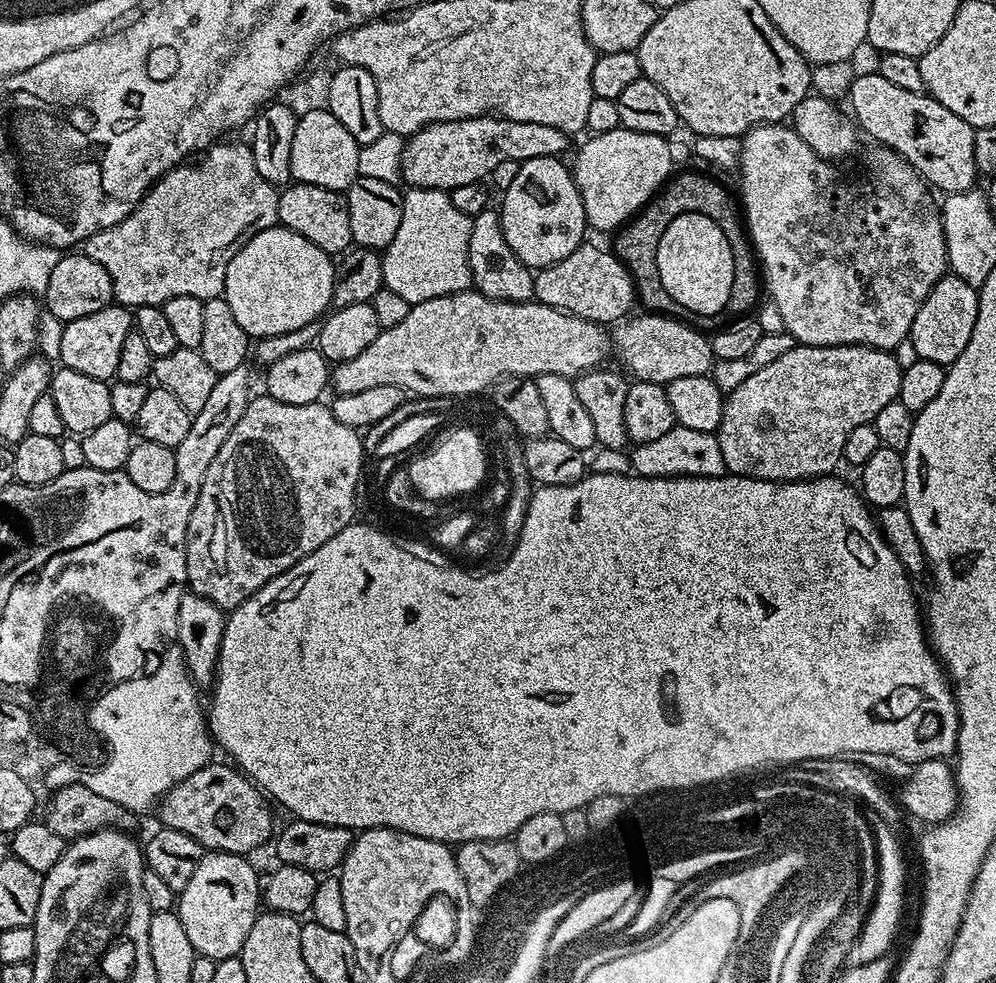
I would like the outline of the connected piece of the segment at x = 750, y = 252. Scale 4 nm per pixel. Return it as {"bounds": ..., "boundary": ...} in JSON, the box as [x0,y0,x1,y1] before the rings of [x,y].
{"bounds":[671,172,762,318],"boundary":[[[680,172],[671,178],[676,181],[676,212],[680,214],[680,208],[704,208],[704,216],[708,212],[712,212],[712,218],[716,216],[713,222],[720,220],[720,224],[724,224],[722,234],[732,236],[732,240],[736,240],[734,277],[736,278],[736,284],[740,284],[740,288],[736,288],[736,292],[730,290],[726,312],[732,318],[741,314],[751,313],[753,311],[752,307],[756,304],[756,299],[760,296],[760,292],[762,296],[762,276],[758,271],[758,264],[754,259],[754,249],[749,237],[746,235],[746,228],[742,223],[742,216],[738,211],[737,201],[734,199],[734,196],[734,201],[732,201],[731,194],[718,181],[711,180],[710,177],[703,176],[700,172]]]}

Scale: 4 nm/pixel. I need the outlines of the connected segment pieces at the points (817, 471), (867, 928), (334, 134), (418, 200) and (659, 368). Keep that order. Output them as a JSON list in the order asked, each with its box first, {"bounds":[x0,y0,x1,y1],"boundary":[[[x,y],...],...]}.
[{"bounds":[716,344,902,482],"boundary":[[[797,344],[782,358],[777,358],[775,362],[770,362],[770,366],[762,366],[758,374],[750,374],[738,390],[727,393],[724,409],[722,410],[722,422],[716,429],[718,446],[722,446],[722,458],[725,469],[734,476],[749,476],[755,480],[778,480],[787,482],[789,480],[812,480],[815,476],[831,476],[837,471],[836,467],[841,467],[844,459],[844,447],[846,438],[850,438],[850,433],[857,426],[872,423],[872,419],[878,414],[878,410],[883,410],[890,406],[892,400],[900,395],[900,383],[902,382],[902,364],[896,361],[891,351],[883,348],[867,348],[861,344],[843,344],[842,346],[810,346],[809,344]]]},{"bounds":[854,807,906,960],"boundary":[[[865,807],[863,816],[872,830],[876,845],[878,860],[878,886],[874,891],[874,904],[867,916],[863,919],[861,929],[856,940],[860,948],[854,952],[854,960],[870,960],[880,952],[889,953],[902,918],[904,910],[904,894],[906,892],[906,864],[902,856],[902,850],[898,842],[897,833],[888,833],[884,822],[878,818],[874,810]]]},{"bounds":[290,109,361,193],"boundary":[[[328,109],[313,110],[299,117],[294,130],[294,142],[290,145],[290,170],[292,180],[297,184],[309,184],[310,186],[322,186],[326,190],[347,193],[348,187],[356,181],[358,172],[358,156],[361,145],[356,143],[354,134],[334,118],[334,114]]]},{"bounds":[382,187,472,306],"boundary":[[[409,187],[407,191],[403,193],[398,234],[394,234],[394,242],[382,252],[383,287],[406,298],[410,306],[430,298],[469,291],[472,288],[468,261],[472,217],[462,214],[443,188]]]},{"bounds":[610,316,714,386],"boundary":[[[635,316],[617,323],[610,335],[615,359],[620,359],[636,380],[667,386],[674,382],[674,378],[694,378],[711,373],[714,357],[712,342],[707,335],[703,336],[698,329],[668,316]]]}]

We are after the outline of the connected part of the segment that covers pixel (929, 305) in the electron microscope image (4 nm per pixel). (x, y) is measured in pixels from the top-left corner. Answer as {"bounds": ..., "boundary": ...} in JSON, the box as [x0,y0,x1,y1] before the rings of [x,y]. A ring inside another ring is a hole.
{"bounds":[910,274,980,366],"boundary":[[[946,274],[930,290],[926,302],[922,302],[922,310],[914,318],[910,345],[915,355],[926,362],[938,362],[945,366],[952,364],[962,350],[966,350],[966,342],[970,342],[970,334],[974,334],[974,322],[978,322],[978,302],[980,294],[977,288],[970,286],[962,278]]]}

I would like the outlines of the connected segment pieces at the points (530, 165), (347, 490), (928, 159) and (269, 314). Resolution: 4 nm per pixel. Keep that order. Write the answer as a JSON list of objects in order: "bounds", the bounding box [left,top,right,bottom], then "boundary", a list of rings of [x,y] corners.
[{"bounds":[498,156,589,270],"boundary":[[[543,156],[523,161],[518,174],[514,174],[514,182],[510,182],[510,186],[503,189],[504,201],[498,205],[506,243],[510,245],[510,250],[514,250],[516,257],[533,270],[549,268],[552,264],[562,262],[566,254],[574,254],[576,247],[586,240],[584,228],[589,227],[588,219],[584,213],[576,179],[572,177],[572,169],[567,163],[564,165],[564,162],[559,156]]]},{"bounds":[186,394,364,610],"boundary":[[[261,394],[260,397],[249,399],[242,418],[238,418],[238,426],[230,430],[230,438],[222,442],[222,450],[218,450],[218,458],[210,462],[210,470],[206,470],[206,478],[202,482],[202,490],[198,494],[198,502],[194,502],[194,510],[190,514],[188,523],[188,542],[186,545],[186,574],[188,575],[187,587],[197,592],[202,598],[208,598],[218,607],[225,610],[237,608],[246,598],[250,598],[266,582],[278,578],[290,566],[302,562],[314,550],[324,546],[338,534],[346,525],[353,523],[356,512],[356,487],[360,484],[360,471],[364,468],[364,442],[361,433],[355,428],[346,426],[334,418],[331,407],[327,403],[317,402],[306,406],[290,406],[286,402],[278,402],[273,396]]]},{"bounds":[846,70,978,194],"boundary":[[[872,70],[872,72],[860,72],[855,77],[848,90],[846,100],[847,103],[852,103],[853,113],[851,112],[851,115],[854,117],[859,131],[863,135],[865,132],[866,135],[873,136],[877,140],[875,142],[877,145],[897,152],[937,193],[939,193],[938,191],[940,194],[965,192],[977,187],[978,173],[974,162],[976,129],[971,128],[966,122],[962,122],[962,118],[958,118],[958,114],[946,110],[946,106],[942,106],[942,102],[929,96],[927,91],[902,90],[902,86],[894,86],[894,82],[882,78],[880,71]]]},{"bounds":[222,226,338,338],"boundary":[[[283,226],[267,228],[254,234],[254,238],[230,258],[222,299],[230,306],[238,326],[242,326],[250,338],[302,330],[302,326],[317,323],[332,308],[332,295],[338,279],[338,264],[332,260],[335,259],[326,250],[314,246],[314,242],[302,238],[302,234],[294,230]]]}]

